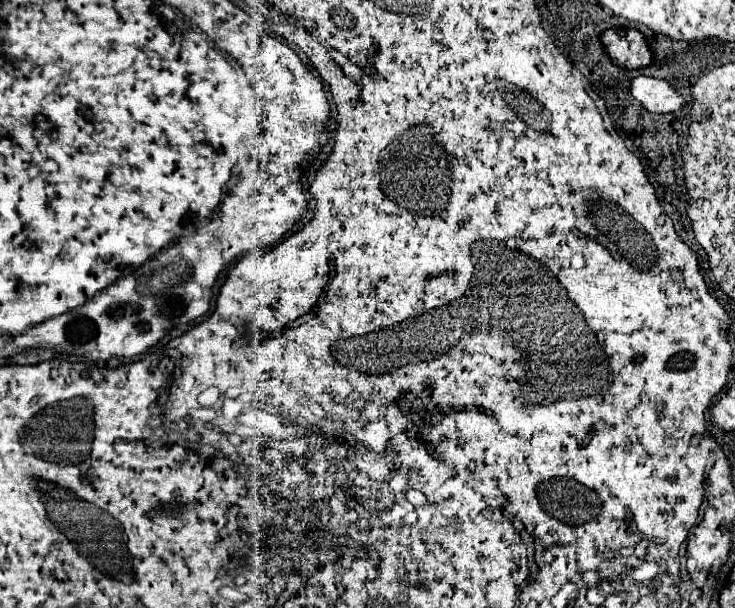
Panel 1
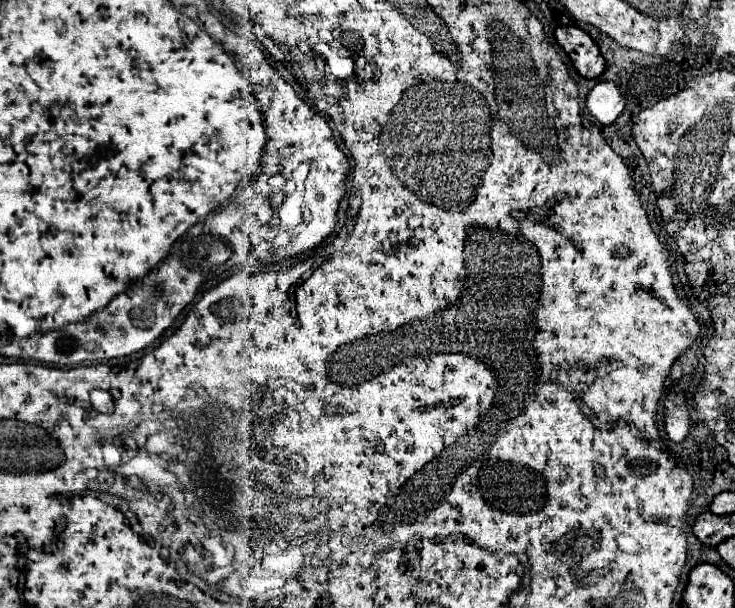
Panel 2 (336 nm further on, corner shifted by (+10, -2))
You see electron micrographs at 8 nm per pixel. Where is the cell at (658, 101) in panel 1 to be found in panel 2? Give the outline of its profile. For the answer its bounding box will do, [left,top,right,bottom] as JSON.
[586,82,626,124]

